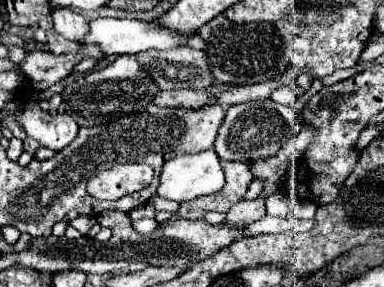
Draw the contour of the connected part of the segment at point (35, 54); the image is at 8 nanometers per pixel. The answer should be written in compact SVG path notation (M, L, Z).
M87 45L81 47L79 53L69 53L69 55L53 55L49 51L27 51L23 63L19 63L19 69L31 79L33 89L43 91L47 87L51 87L53 83L59 83L63 77L67 77L73 67L85 59L85 57L95 57L101 59L101 51L95 45Z

